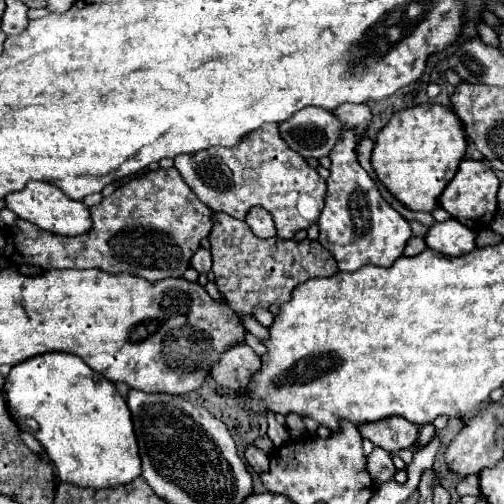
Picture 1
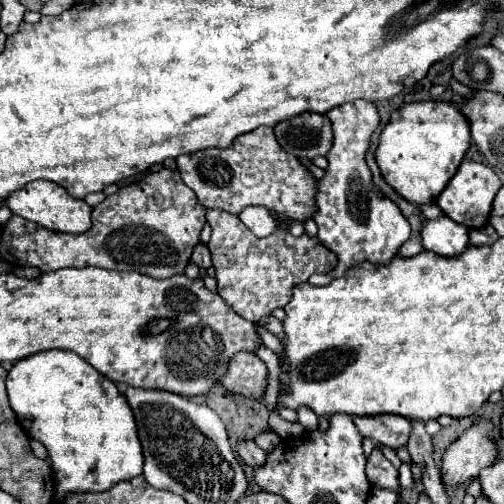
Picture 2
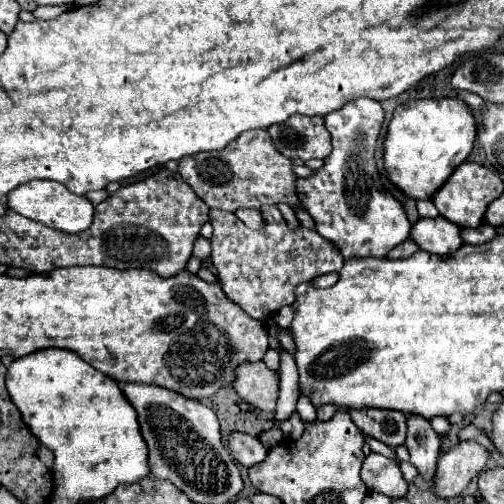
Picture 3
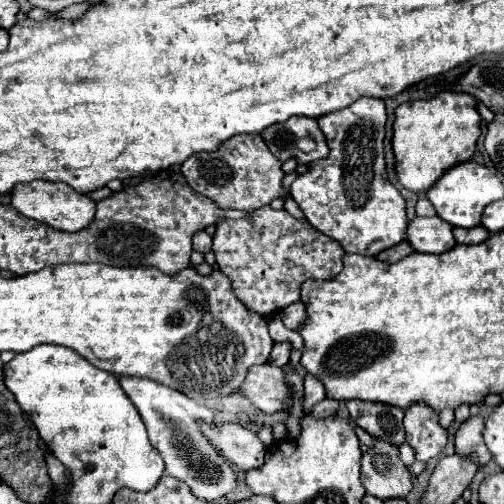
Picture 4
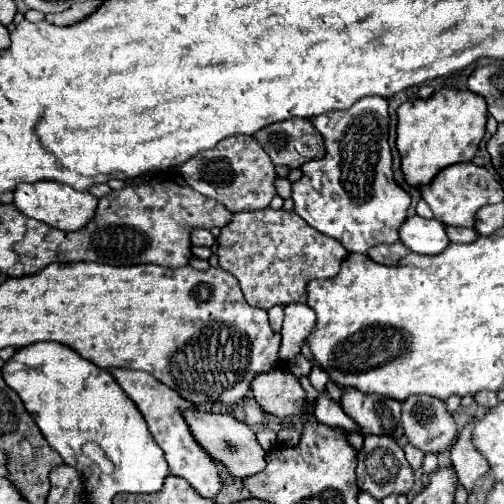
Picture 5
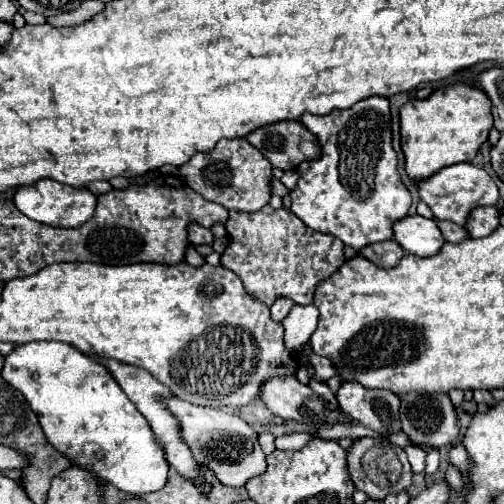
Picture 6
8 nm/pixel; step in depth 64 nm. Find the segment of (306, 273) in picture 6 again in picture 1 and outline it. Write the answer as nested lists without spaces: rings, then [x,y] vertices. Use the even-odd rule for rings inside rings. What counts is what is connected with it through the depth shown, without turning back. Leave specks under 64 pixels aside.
[[[214,214],[214,228],[212,228],[208,240],[210,240],[212,262],[214,262],[212,272],[216,276],[216,286],[236,314],[252,314],[254,306],[268,308],[270,304],[284,304],[284,302],[288,302],[288,296],[296,284],[300,284],[308,278],[332,276],[338,272],[336,260],[318,240],[306,238],[306,240],[296,242],[296,240],[276,240],[276,236],[262,240],[252,234],[252,230],[248,228],[246,222],[226,216],[226,214]]]

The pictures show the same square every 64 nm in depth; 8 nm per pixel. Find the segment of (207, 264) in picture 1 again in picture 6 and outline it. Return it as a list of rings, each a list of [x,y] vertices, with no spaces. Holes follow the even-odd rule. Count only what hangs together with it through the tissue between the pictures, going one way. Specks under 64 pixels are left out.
[[[192,226],[192,228],[188,228],[188,238],[190,238],[190,242],[196,246],[196,244],[212,244],[212,240],[214,240],[214,236],[212,236],[212,232],[208,230],[208,228],[200,228],[200,226]]]

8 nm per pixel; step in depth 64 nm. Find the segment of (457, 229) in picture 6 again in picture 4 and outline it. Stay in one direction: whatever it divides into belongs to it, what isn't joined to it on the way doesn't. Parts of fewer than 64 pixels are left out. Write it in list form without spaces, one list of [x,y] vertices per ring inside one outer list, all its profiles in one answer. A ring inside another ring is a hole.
[[[476,226],[476,228],[454,228],[454,236],[458,244],[480,244],[484,242],[490,232],[484,226]]]

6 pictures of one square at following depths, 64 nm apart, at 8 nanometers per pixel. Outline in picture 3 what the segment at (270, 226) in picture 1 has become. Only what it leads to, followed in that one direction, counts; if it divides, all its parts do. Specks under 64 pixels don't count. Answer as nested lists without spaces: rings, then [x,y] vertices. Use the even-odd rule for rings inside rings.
[[[238,209],[236,214],[252,230],[260,230],[264,226],[264,220],[259,209]]]

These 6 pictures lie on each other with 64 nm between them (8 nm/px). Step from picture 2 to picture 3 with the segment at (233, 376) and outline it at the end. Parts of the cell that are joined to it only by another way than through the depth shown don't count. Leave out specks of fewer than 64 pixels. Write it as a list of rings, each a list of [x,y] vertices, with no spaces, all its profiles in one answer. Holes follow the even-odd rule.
[[[242,362],[234,372],[232,388],[248,404],[274,412],[278,400],[278,374],[264,362]]]

